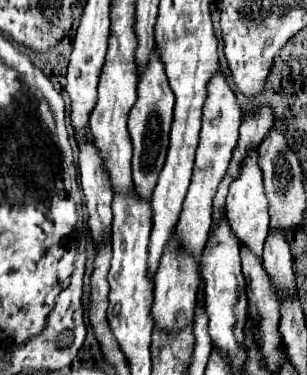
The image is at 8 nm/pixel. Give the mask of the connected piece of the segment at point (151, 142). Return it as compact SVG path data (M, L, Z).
M156 51L150 57L148 69L138 81L138 101L134 103L130 115L128 115L128 131L134 145L134 157L132 157L132 175L134 185L142 197L152 197L154 185L158 181L158 173L162 171L166 151L168 151L168 133L172 123L172 109L174 109L174 93L170 93L170 85L166 85L166 73L162 69L162 63L156 55Z

